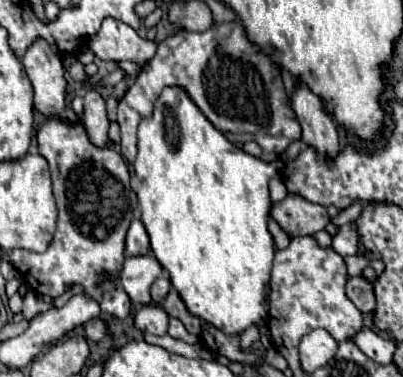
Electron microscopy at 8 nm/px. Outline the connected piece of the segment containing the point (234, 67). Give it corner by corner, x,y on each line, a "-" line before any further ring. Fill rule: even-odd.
214,24
206,32
188,32
182,30
178,36
166,38
158,44
158,50
152,60
148,60
132,88
124,94
118,104
118,124
120,124
120,152
128,162
134,162
136,156
136,128
140,120
150,118
154,110
154,100
160,96
164,86
182,86
202,110
202,114
234,144
254,140
260,144
262,160
276,160
290,142
300,140
300,124
294,118
292,108
288,106
288,96
282,84
280,70
274,66
270,56
260,52
260,46
250,42
242,24
-
216,46
222,46
222,52
232,60
224,78
206,78
206,64
214,54

